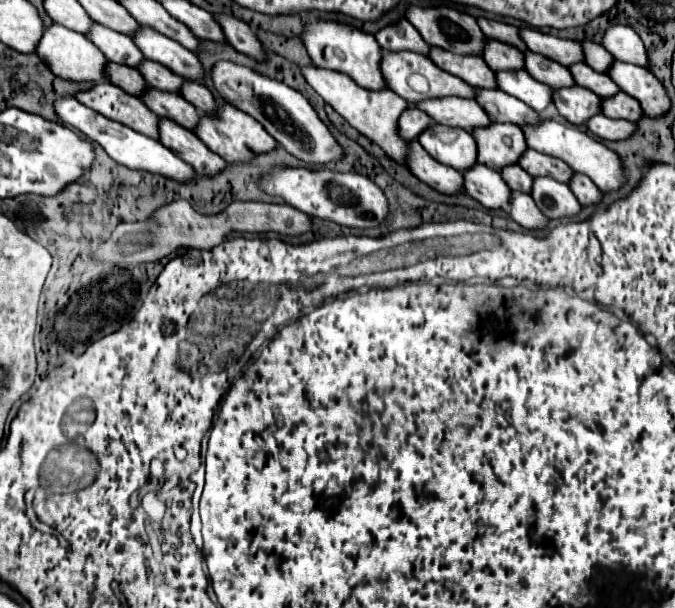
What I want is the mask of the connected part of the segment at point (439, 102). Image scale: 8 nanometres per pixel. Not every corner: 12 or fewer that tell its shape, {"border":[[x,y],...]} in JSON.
{"border":[[428,98],[414,106],[438,124],[472,128],[490,124],[470,98]]}

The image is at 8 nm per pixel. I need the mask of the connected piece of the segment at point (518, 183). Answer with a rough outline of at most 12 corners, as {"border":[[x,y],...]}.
{"border":[[518,164],[500,170],[510,190],[530,192],[532,176]]}

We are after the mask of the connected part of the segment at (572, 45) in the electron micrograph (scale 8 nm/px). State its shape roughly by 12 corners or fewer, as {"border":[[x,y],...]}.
{"border":[[522,28],[532,52],[570,66],[584,60],[580,42]]}

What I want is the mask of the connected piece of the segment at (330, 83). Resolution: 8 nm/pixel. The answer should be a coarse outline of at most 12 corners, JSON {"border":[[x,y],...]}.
{"border":[[300,66],[306,82],[350,126],[406,164],[390,88],[348,74]]}

